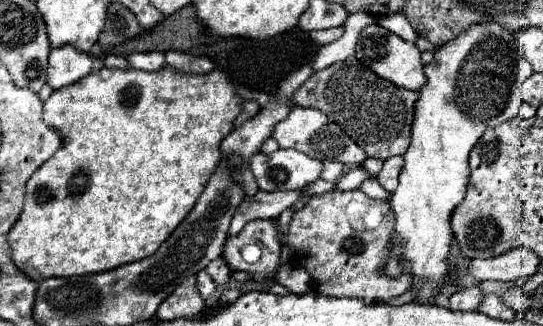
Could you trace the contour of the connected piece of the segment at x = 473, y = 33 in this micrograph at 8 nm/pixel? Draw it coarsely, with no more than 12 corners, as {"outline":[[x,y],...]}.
{"outline":[[501,23],[435,51],[391,195],[387,275],[421,303],[447,279],[469,153],[505,113],[523,55]]}

